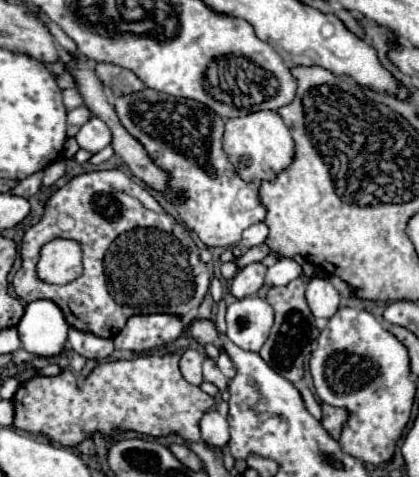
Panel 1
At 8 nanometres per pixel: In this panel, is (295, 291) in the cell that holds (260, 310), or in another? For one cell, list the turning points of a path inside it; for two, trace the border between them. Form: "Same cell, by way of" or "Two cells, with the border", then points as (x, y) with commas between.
Two cells, with the border (259, 352), (265, 341), (269, 338), (274, 325), (274, 309), (269, 305), (264, 296)

